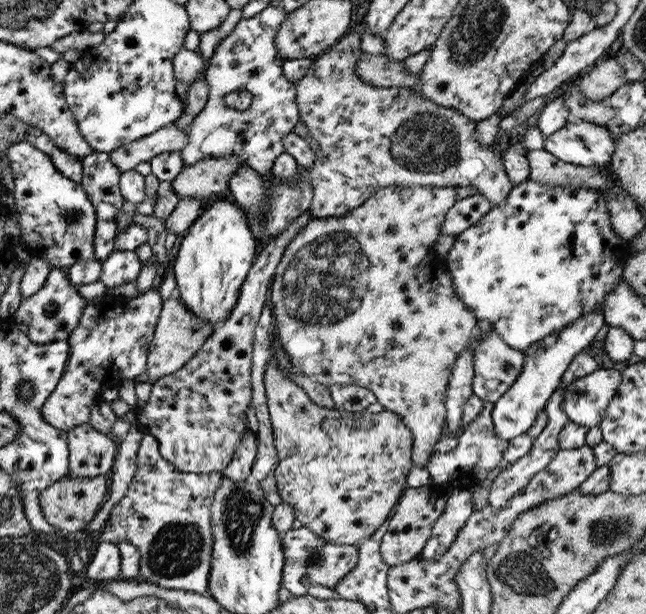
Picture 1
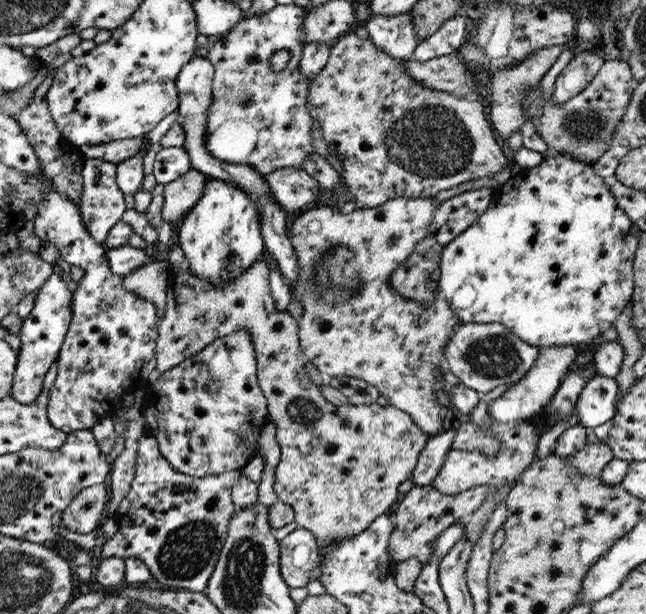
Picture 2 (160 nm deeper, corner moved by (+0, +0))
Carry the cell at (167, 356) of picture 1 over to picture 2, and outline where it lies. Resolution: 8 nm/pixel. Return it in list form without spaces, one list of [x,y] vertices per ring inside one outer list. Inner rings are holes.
[[[259,256],[250,268],[221,286],[210,285],[194,275],[186,263],[174,271],[169,266],[165,285],[166,307],[159,320],[154,346],[155,368],[162,373],[197,354],[217,338],[236,330],[248,332],[255,353],[256,381],[265,397],[269,422],[274,424],[275,438],[280,446],[280,457],[274,470],[275,497],[293,510],[297,527],[311,532],[324,552],[327,547],[361,534],[377,516],[390,513],[400,500],[399,484],[410,478],[417,456],[430,436],[417,427],[406,412],[394,406],[377,403],[335,406],[322,395],[303,368],[305,360],[298,343],[298,320],[286,310],[276,309],[271,299],[269,268],[265,264],[266,261]]]

